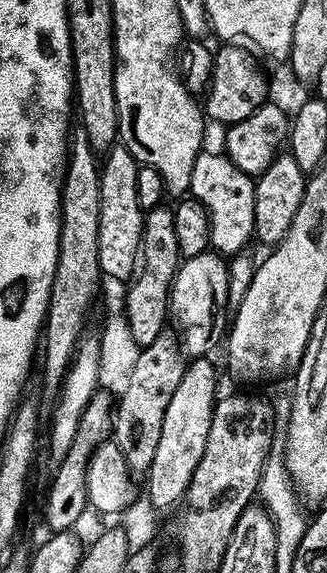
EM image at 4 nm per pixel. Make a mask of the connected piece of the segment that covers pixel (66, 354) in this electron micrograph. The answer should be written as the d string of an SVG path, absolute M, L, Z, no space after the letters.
M81 127L73 130L68 141L68 156L64 162L64 172L60 177L62 187L62 222L58 235L58 258L56 259L54 278L50 288L50 302L46 312L44 326L44 349L46 358L42 361L42 393L51 399L57 398L62 382L66 377L66 370L74 357L74 350L83 336L82 328L86 325L86 312L94 301L94 295L99 292L99 282L102 280L100 263L97 261L97 236L100 228L100 183L99 162L94 162L96 151L88 143L86 133Z

